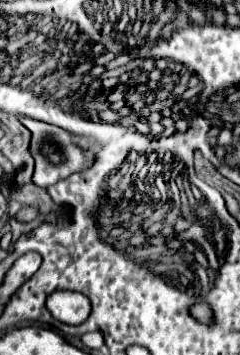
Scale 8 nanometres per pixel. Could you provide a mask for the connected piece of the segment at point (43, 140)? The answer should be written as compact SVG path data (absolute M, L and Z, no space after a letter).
M19 117L19 121L21 121L21 123L31 131L31 135L33 135L33 137L31 137L31 155L33 155L33 159L35 159L33 183L35 183L37 187L47 189L47 187L55 185L57 181L67 179L67 177L71 177L73 173L79 173L79 171L83 171L83 169L87 169L87 167L93 165L95 157L91 155L91 159L89 159L81 147L73 145L73 143L69 141L69 133L67 133L67 131L63 131L63 129L59 129L59 127L55 127L55 125L47 125L47 123L43 123L43 121L29 119L29 117Z

